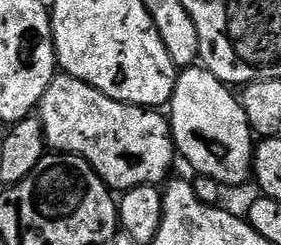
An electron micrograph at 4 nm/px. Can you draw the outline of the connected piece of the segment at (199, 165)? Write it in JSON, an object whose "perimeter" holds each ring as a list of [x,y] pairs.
{"perimeter":[[[204,66],[186,68],[178,75],[173,91],[171,127],[176,151],[194,168],[197,176],[206,176],[222,186],[241,184],[253,170],[255,133],[247,122],[234,89],[224,84]]]}

